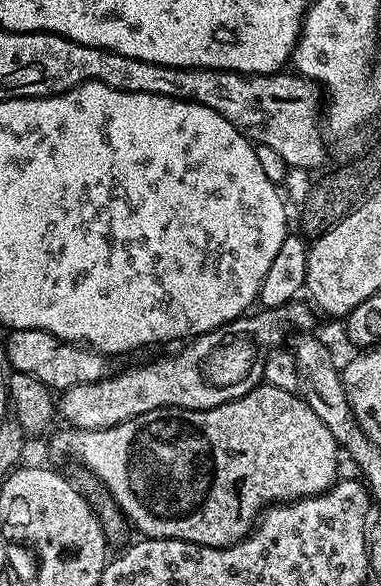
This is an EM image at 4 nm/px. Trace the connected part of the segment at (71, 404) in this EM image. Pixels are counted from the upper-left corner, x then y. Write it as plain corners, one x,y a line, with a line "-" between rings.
291,302
280,308
256,312
243,314
237,320
221,324
216,330
205,332
203,336
193,337
183,347
187,348
175,356
166,356
151,364
138,364
115,376
114,373
107,374
100,382
86,382
84,386
65,389
56,400
57,415
61,419
63,416
71,428
98,430
128,422
152,410
208,410
248,394
263,383
264,353
281,345
278,343
285,338
286,328
295,328
298,334
309,333
315,316
311,305
306,302

